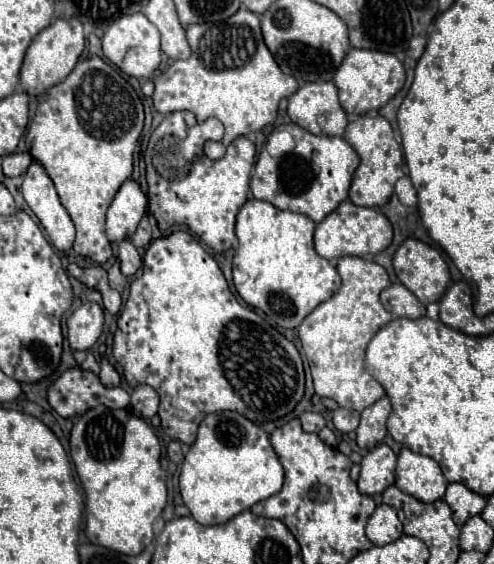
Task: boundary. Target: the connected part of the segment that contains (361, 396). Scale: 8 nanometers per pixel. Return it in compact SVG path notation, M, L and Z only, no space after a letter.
M341 257L337 271L343 279L341 289L303 319L299 339L309 361L315 393L335 399L345 409L363 411L385 395L383 387L365 369L365 349L371 337L391 321L391 313L379 301L379 293L391 281L379 263L361 257Z

